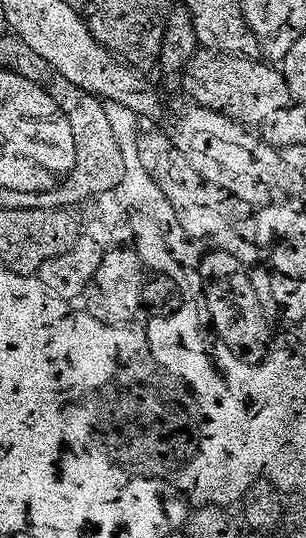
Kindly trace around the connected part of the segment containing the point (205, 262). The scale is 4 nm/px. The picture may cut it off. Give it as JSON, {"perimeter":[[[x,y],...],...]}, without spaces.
{"perimeter":[[[212,247],[200,254],[200,273],[204,280],[205,305],[209,311],[212,332],[230,351],[241,355],[265,352],[268,341],[268,321],[262,303],[250,283],[248,269],[226,251]]]}

